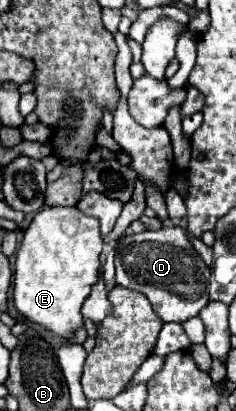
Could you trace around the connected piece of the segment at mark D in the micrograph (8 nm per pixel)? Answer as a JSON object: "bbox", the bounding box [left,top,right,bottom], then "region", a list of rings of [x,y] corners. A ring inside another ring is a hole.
{"bbox":[116,227,210,323],"region":[[[164,227],[162,237],[122,237],[116,245],[116,283],[144,293],[164,323],[184,323],[186,319],[196,317],[210,301],[210,267],[202,261],[188,241],[186,231],[180,227]]]}

